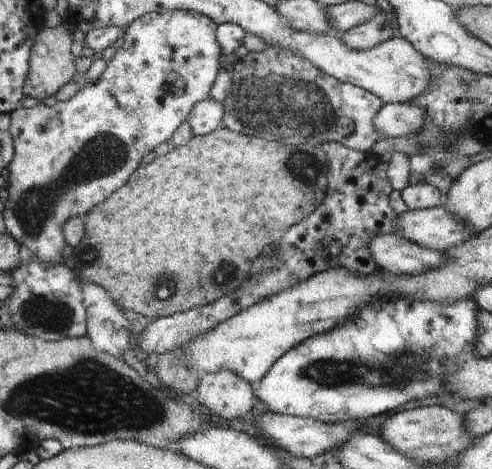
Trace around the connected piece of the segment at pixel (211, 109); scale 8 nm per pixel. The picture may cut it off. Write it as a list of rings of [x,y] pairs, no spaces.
[[[203,99],[191,111],[187,122],[191,126],[194,136],[208,135],[222,126],[224,108],[222,102],[212,99]]]

